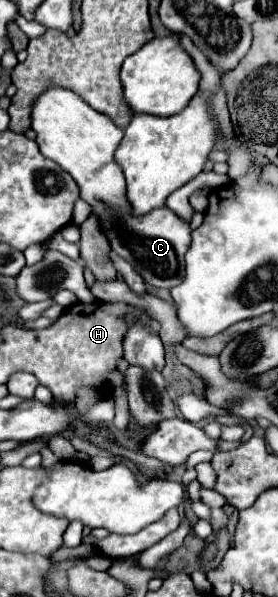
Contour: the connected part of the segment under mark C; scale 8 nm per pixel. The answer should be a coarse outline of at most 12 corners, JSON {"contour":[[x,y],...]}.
{"contour":[[77,93],[31,105],[39,151],[101,219],[111,249],[153,287],[185,277],[189,223],[129,215],[113,161],[123,139]]}

